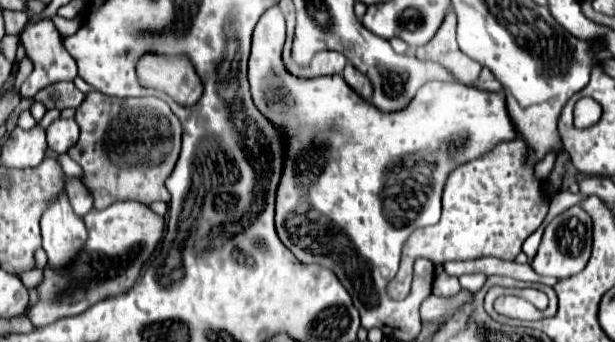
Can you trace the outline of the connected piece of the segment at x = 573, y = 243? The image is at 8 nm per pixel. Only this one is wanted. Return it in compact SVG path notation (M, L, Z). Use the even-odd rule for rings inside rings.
M576 205L560 213L556 219L552 219L546 225L542 243L530 265L534 267L538 275L550 275L556 279L564 279L574 273L580 273L586 267L590 259L590 249L592 249L592 221L590 221L590 215L586 215L586 211L582 211L582 207Z

